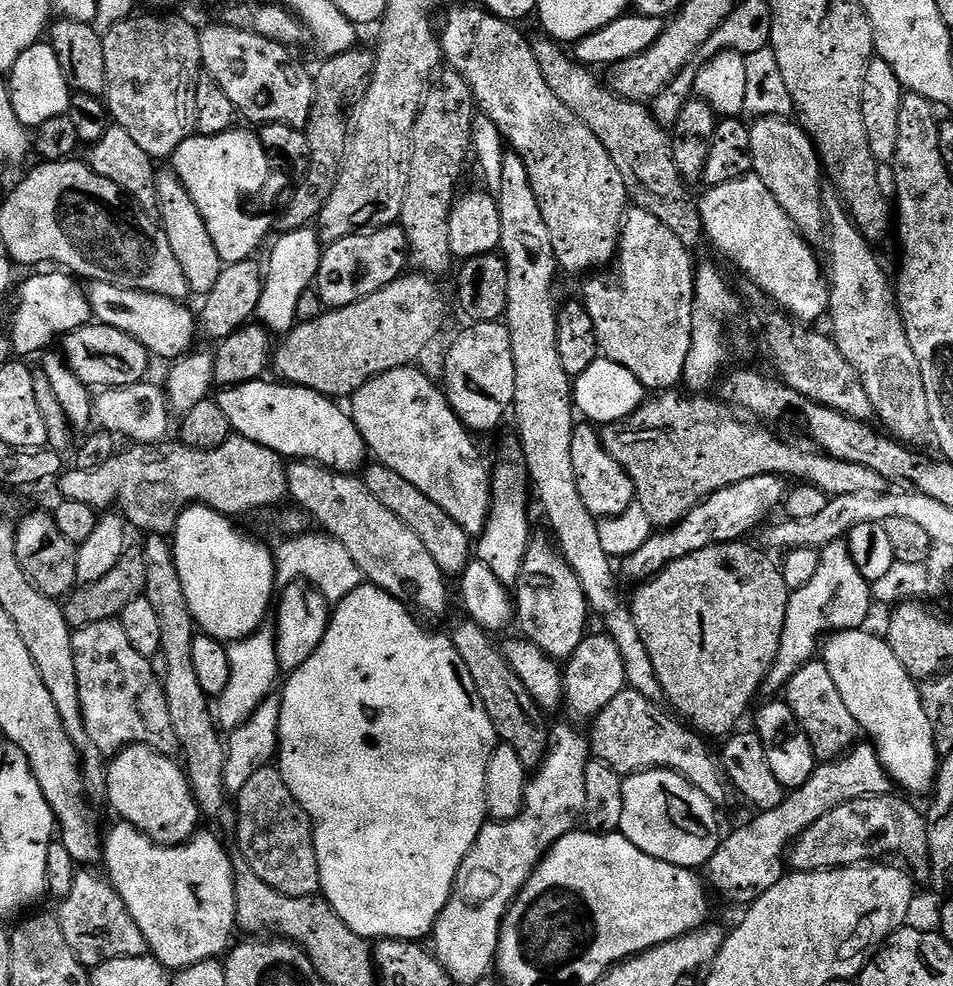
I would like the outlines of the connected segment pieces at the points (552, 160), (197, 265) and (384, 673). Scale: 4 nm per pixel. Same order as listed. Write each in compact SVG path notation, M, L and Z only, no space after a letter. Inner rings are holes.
M473 6L473 8L452 8L448 12L448 17L444 20L444 33L441 31L438 36L440 50L447 67L451 71L461 72L466 78L466 82L476 99L479 111L483 115L488 116L490 122L494 122L494 126L498 126L498 130L510 145L511 151L518 153L522 158L522 162L526 166L526 174L530 174L530 186L534 190L534 198L538 198L538 210L542 210L542 218L546 222L546 230L550 230L550 242L554 242L554 254L559 267L561 269L573 268L576 272L584 272L587 268L596 268L599 264L606 263L611 256L613 259L617 255L620 229L624 222L625 211L630 204L626 182L622 182L622 174L618 174L618 166L614 166L614 158L610 158L606 146L602 146L602 142L598 142L598 138L594 138L592 131L573 112L566 110L566 106L562 106L562 102L558 102L554 90L550 90L550 86L546 86L546 78L542 78L542 70L538 70L538 58L536 57L535 47L530 43L530 40L528 44L527 38L515 27L519 28L513 21L498 18L492 13L484 11L479 6Z
M168 166L157 171L155 188L156 204L160 207L158 223L164 229L166 242L170 242L170 250L174 250L174 258L178 258L178 266L182 266L182 274L186 274L189 293L206 294L214 290L214 285L218 283L218 274L222 274L225 262L210 238L210 230L206 230L206 222L202 222L202 214L198 214L198 206L194 206L194 198L190 198L186 186Z
M367 582L346 594L346 598L342 598L331 609L331 621L321 644L306 662L283 681L278 767L286 786L290 786L290 794L294 794L302 810L306 810L312 820L320 871L320 892L328 905L340 915L340 920L346 922L350 930L365 938L376 936L385 940L420 942L423 936L433 935L436 920L452 897L458 870L489 819L486 770L498 737L486 706L482 706L482 698L478 698L478 686L474 686L474 678L470 678L470 670L466 670L466 662L452 644L451 635L427 632L408 612L411 612L409 605Z

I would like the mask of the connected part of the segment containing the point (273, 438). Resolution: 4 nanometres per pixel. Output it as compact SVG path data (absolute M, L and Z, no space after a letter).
M262 378L251 380L217 393L219 409L237 435L274 450L282 458L303 459L349 474L363 469L370 456L368 446L351 415L343 411L333 397L286 382L266 381Z

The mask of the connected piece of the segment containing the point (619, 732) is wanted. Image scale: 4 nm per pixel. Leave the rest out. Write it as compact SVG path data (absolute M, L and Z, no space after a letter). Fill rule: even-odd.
M620 692L611 709L601 712L593 723L597 724L590 731L591 755L611 764L614 771L621 774L646 772L649 768L673 769L702 790L713 804L723 805L726 780L717 757L715 760L708 753L707 746L703 744L705 741L691 727L685 726L675 715L667 716L660 707L657 701L648 700L637 692Z

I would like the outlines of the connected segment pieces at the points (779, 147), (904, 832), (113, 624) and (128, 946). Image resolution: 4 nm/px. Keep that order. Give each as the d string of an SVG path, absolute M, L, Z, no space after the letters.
M760 118L751 125L750 150L752 151L752 172L766 182L766 190L778 198L778 206L794 222L794 226L809 241L823 237L826 232L824 214L824 193L820 188L822 165L816 155L816 146L799 123L786 118Z
M897 794L867 796L846 802L818 818L814 826L798 837L790 848L790 864L797 872L820 872L823 868L851 868L863 865L871 856L901 852L912 864L929 859L928 821L912 804Z
M119 619L94 622L94 626L75 629L72 633L74 670L78 670L78 698L82 702L84 729L90 742L101 754L114 754L129 744L145 744L163 756L172 756L180 743L170 718L161 677L152 669L153 661L138 654L126 638L126 630Z
M77 871L73 878L73 889L58 904L58 919L66 946L74 950L80 963L89 970L111 960L134 958L148 952L146 938L142 930L138 930L130 910L126 910L126 902L122 902L111 883L103 875L100 876Z

